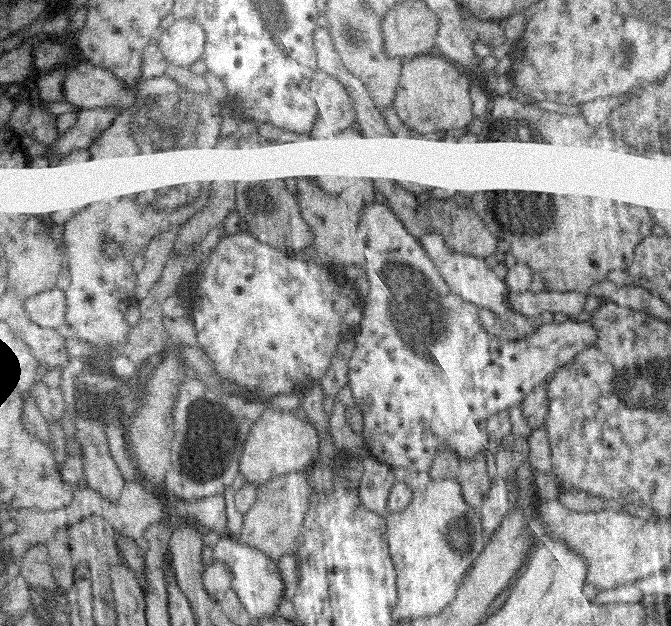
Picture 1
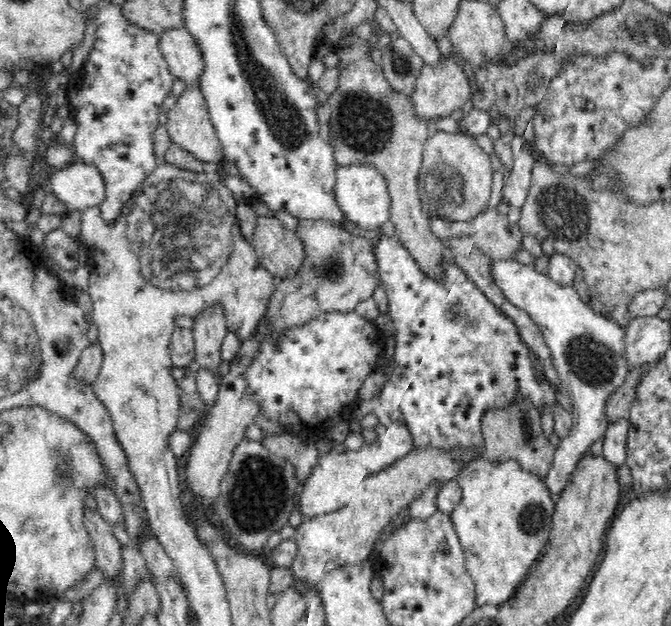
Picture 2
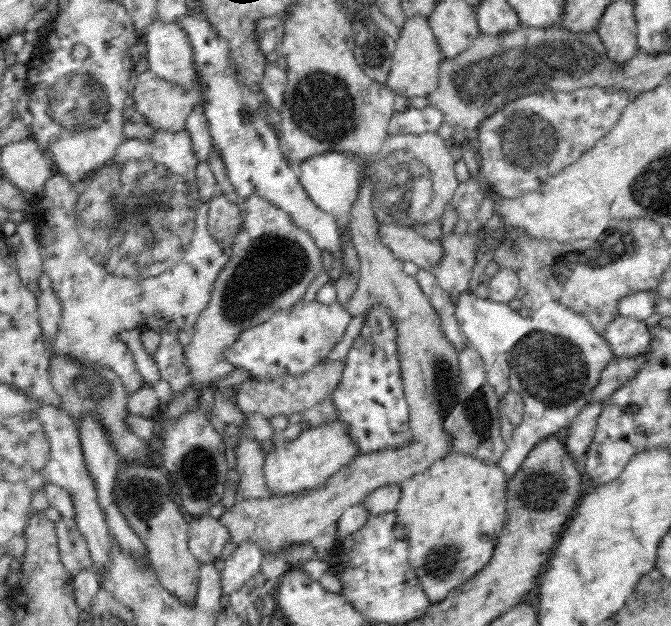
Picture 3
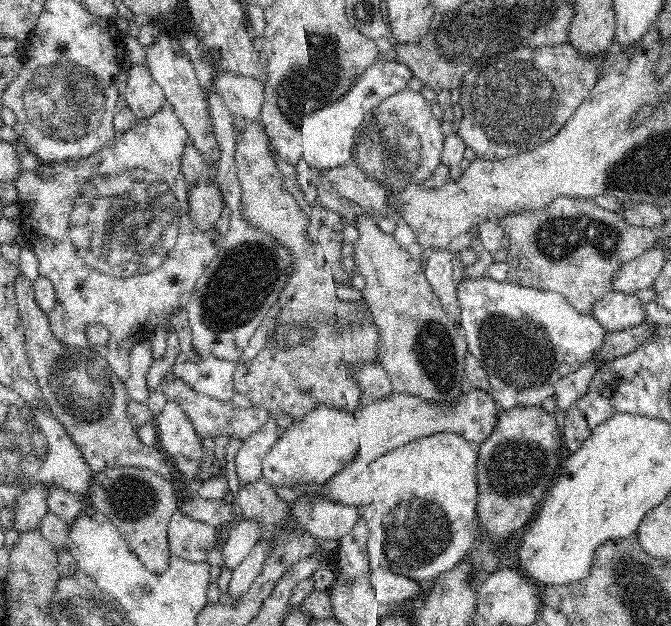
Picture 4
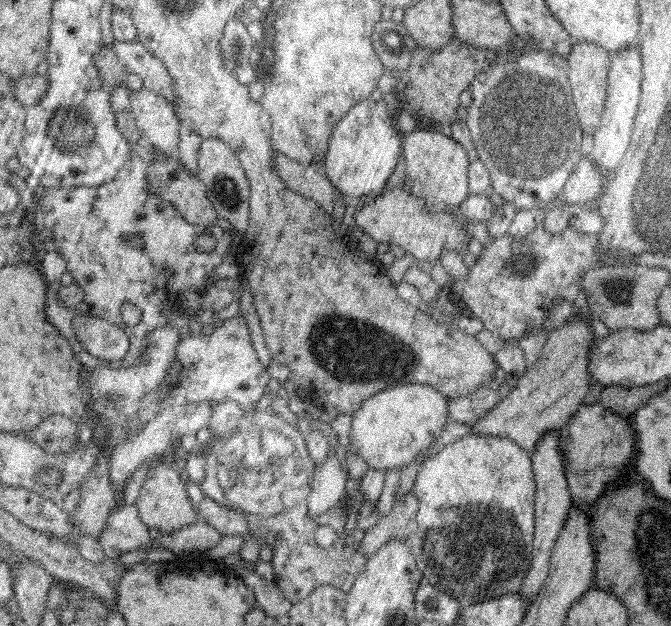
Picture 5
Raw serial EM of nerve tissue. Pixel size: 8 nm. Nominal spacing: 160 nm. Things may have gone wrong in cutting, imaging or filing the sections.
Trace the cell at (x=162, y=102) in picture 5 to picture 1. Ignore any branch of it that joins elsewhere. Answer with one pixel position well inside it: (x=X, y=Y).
(x=184, y=43)

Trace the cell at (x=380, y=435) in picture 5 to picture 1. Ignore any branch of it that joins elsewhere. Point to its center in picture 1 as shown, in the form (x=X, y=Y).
(x=280, y=442)

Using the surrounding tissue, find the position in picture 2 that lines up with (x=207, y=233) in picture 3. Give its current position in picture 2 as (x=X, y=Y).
(x=249, y=246)

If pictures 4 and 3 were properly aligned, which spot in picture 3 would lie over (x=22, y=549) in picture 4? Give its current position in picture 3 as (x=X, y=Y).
(x=31, y=547)

